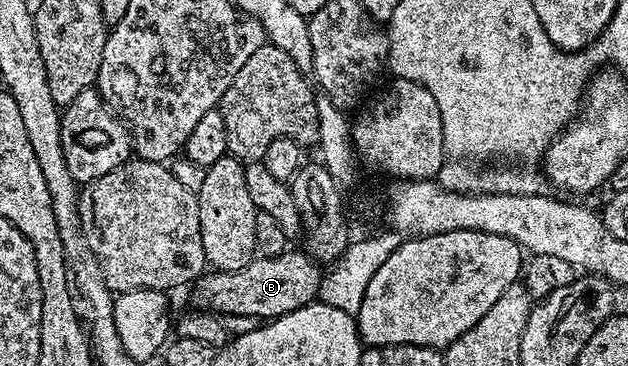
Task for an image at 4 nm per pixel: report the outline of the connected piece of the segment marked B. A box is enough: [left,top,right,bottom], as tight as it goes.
[194,251,324,319]

